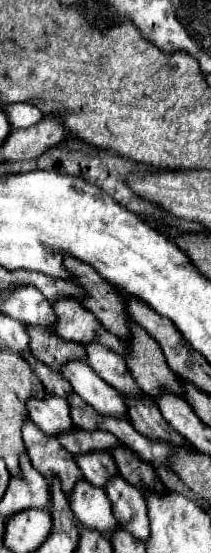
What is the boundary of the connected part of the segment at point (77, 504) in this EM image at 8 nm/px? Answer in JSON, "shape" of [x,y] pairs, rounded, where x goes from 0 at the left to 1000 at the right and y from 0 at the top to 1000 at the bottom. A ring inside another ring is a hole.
{"shape":[[[370,870],[351,888],[322,895],[332,917],[398,953],[445,960],[540,960],[569,946],[531,931],[531,910],[493,884],[427,877],[417,870]]]}

